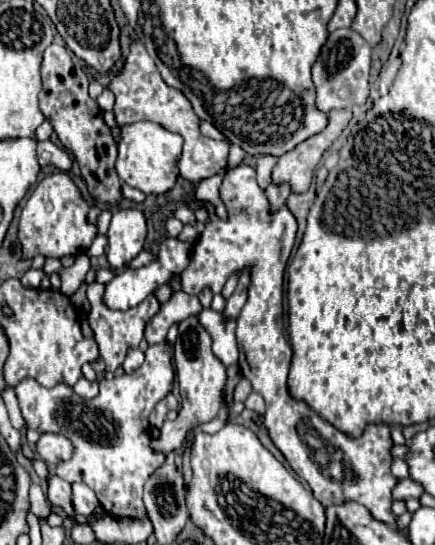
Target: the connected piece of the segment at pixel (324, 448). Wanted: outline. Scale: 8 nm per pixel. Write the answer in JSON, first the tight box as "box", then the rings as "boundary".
{"box":[181,165,397,527],"boundary":[[[237,165],[225,173],[225,179],[221,185],[221,201],[227,207],[227,213],[229,213],[227,219],[217,217],[213,203],[197,201],[209,213],[209,221],[205,223],[205,231],[201,233],[199,241],[193,247],[193,259],[191,259],[189,267],[181,273],[181,289],[189,295],[199,295],[199,291],[203,290],[203,287],[211,287],[214,294],[221,293],[225,281],[233,273],[241,273],[245,267],[249,267],[249,273],[251,273],[251,283],[249,283],[249,291],[247,291],[249,297],[247,297],[247,303],[241,311],[241,319],[237,319],[239,367],[241,367],[243,377],[247,377],[251,381],[253,391],[265,399],[265,405],[267,405],[265,427],[269,431],[271,441],[285,455],[287,463],[297,473],[297,477],[301,477],[303,481],[309,483],[315,499],[321,505],[327,507],[327,505],[341,503],[341,501],[357,501],[357,503],[365,505],[375,519],[393,527],[395,515],[391,515],[389,509],[391,509],[391,501],[393,501],[391,489],[397,483],[397,479],[389,471],[389,465],[391,465],[389,449],[393,447],[393,441],[389,435],[391,433],[389,425],[387,423],[369,423],[359,437],[351,437],[351,435],[335,429],[323,417],[319,417],[305,401],[295,399],[287,387],[287,375],[289,375],[289,367],[291,367],[291,347],[283,335],[281,299],[283,299],[283,273],[285,273],[285,265],[291,255],[291,249],[295,245],[297,219],[293,217],[293,213],[289,211],[287,205],[283,205],[277,211],[271,211],[269,199],[267,199],[265,191],[257,185],[255,169],[251,165]]]}

